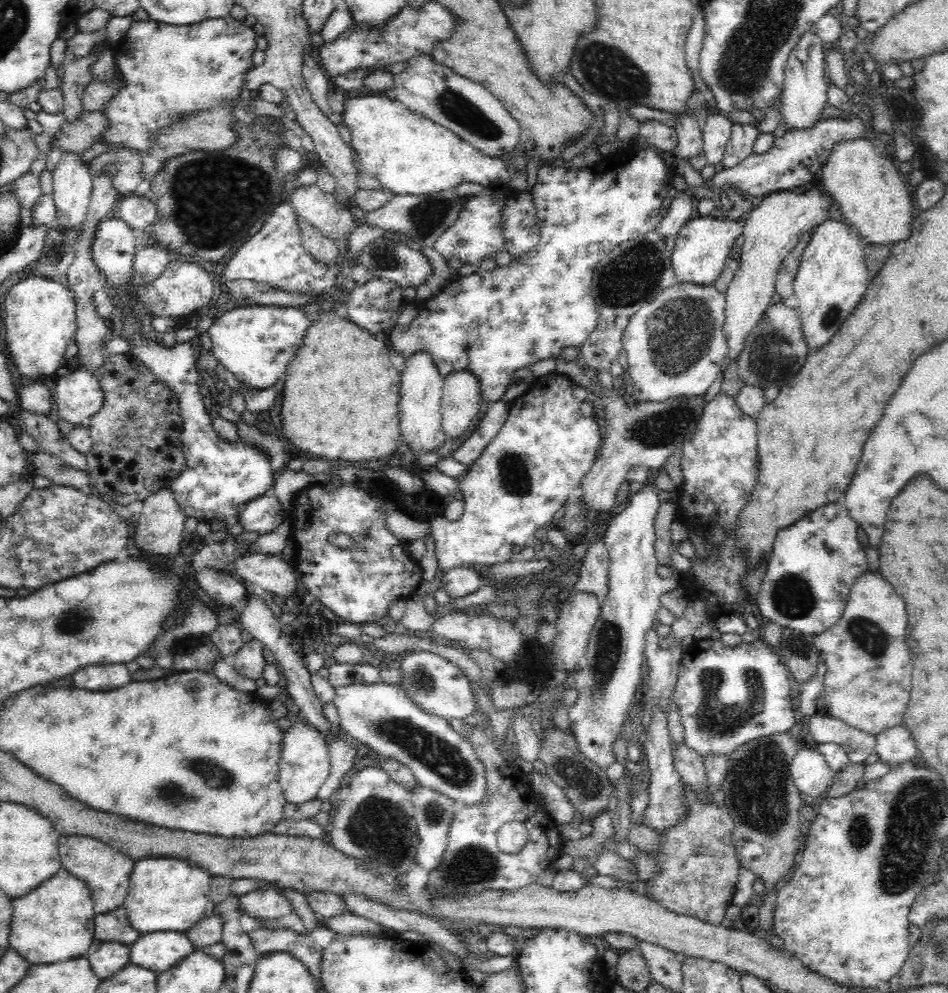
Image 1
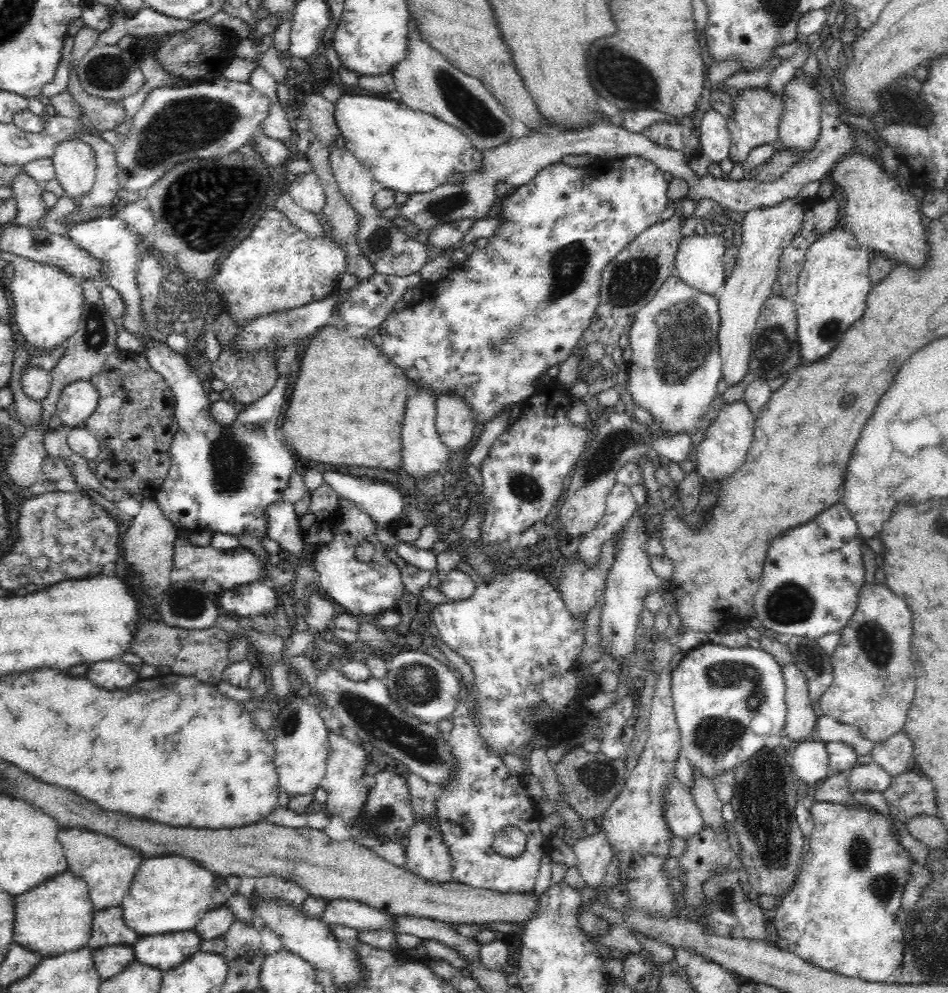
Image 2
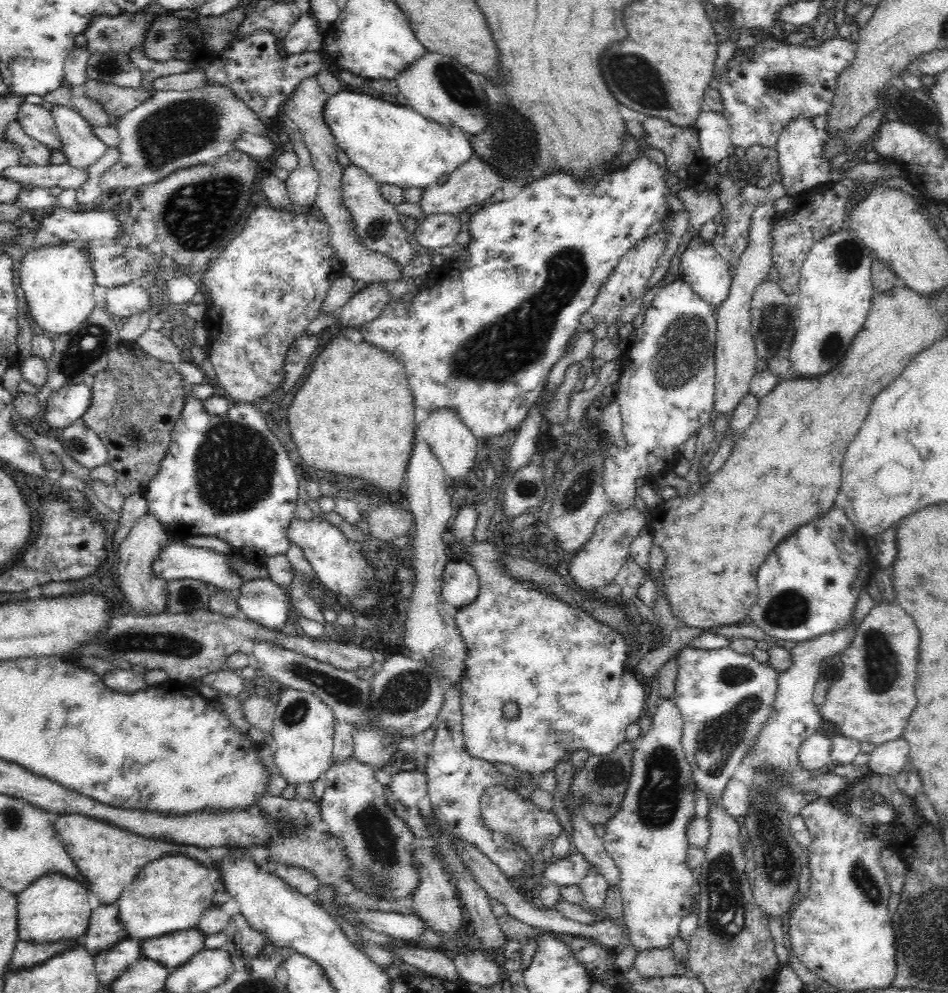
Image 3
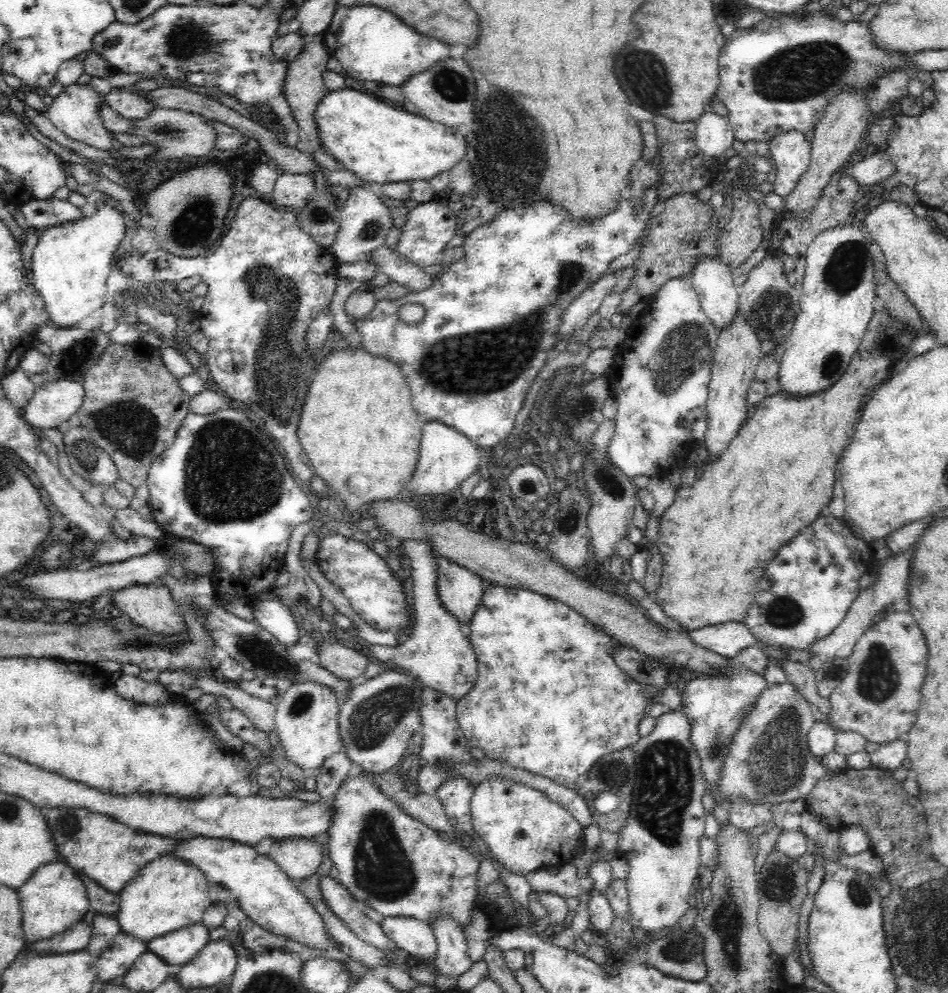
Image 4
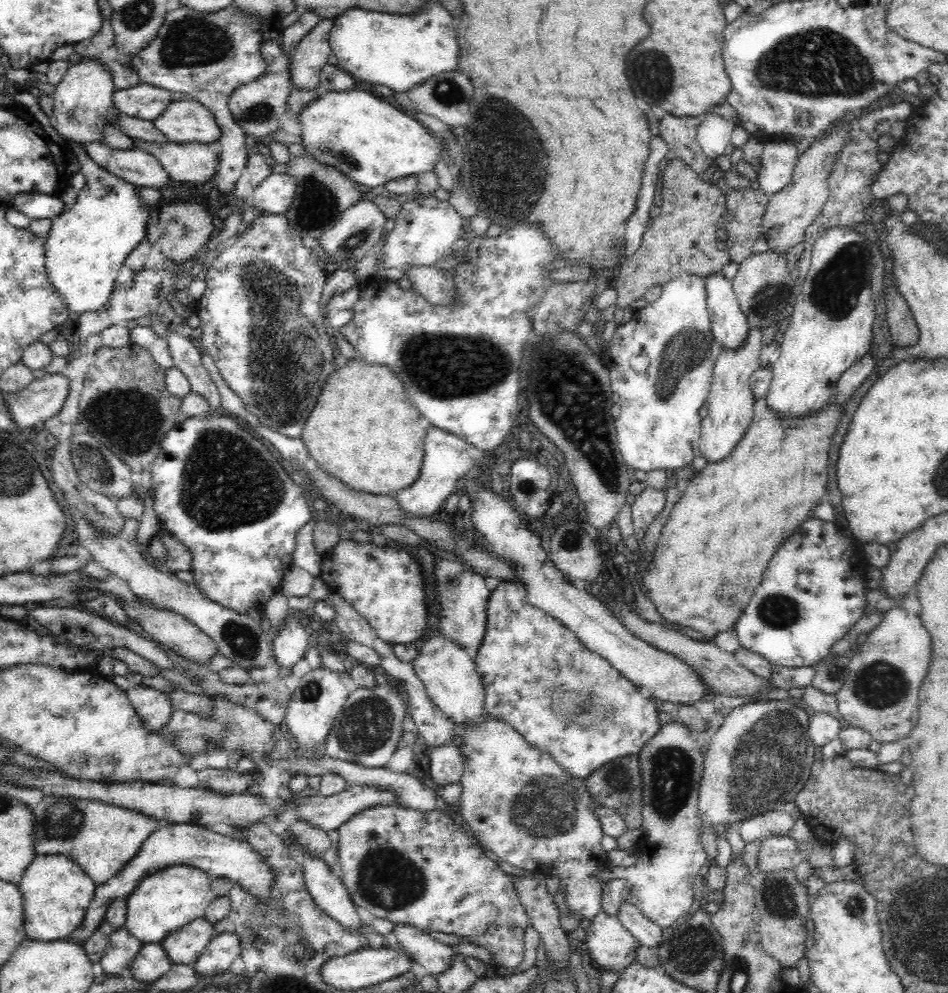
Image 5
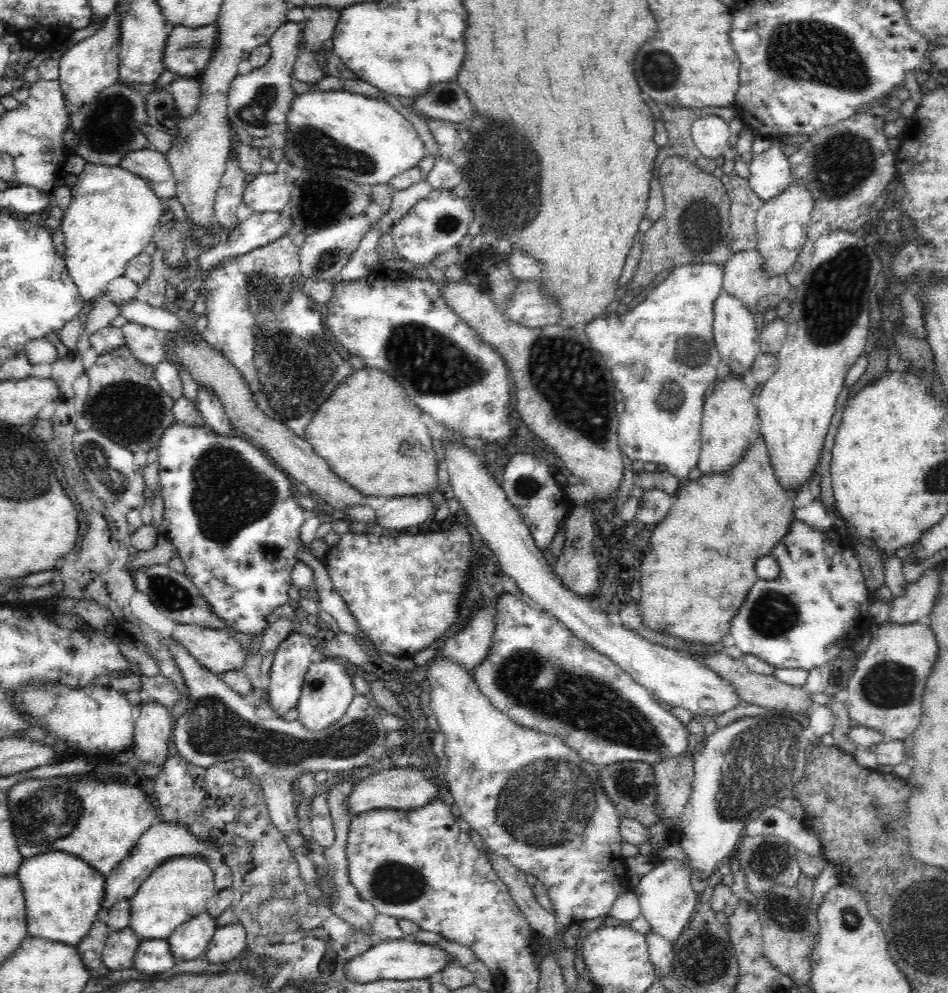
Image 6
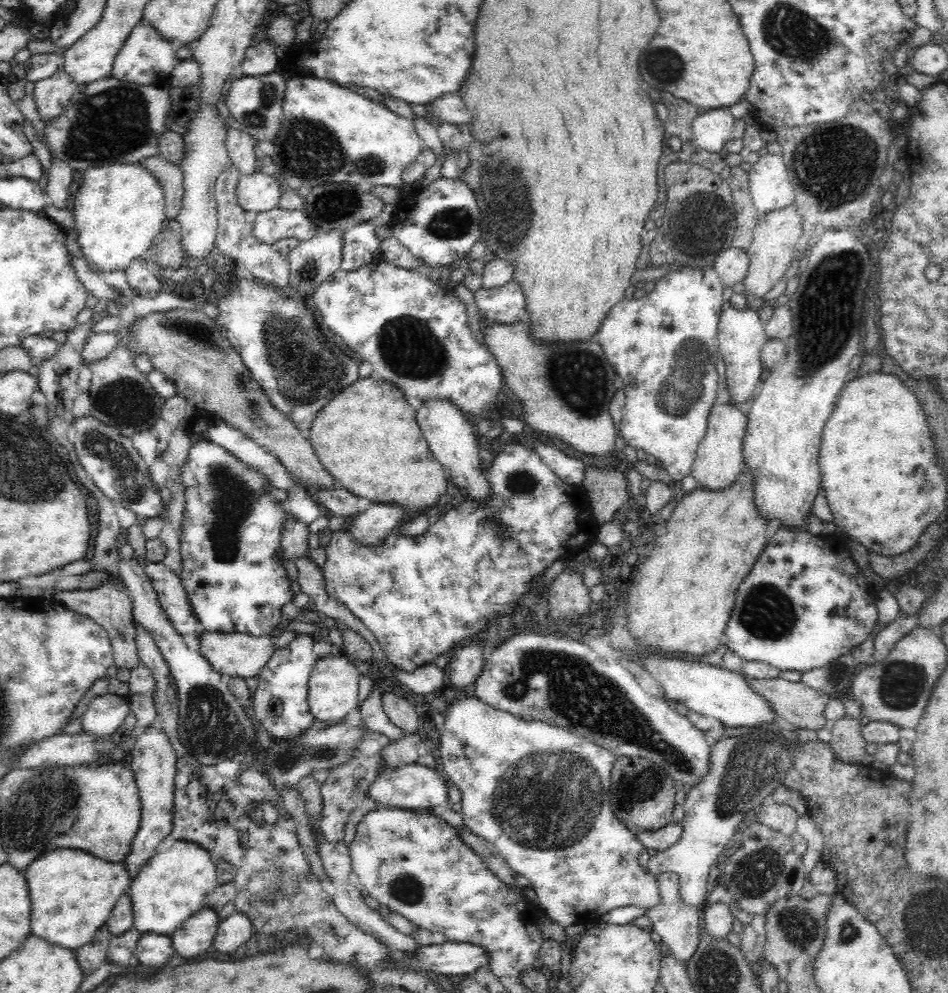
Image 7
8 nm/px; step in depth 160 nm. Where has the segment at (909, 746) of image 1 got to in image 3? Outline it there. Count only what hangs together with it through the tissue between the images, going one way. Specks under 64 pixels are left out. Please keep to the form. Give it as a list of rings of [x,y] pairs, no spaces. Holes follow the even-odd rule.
[[[902,736],[889,740],[884,744],[875,745],[869,752],[867,767],[876,775],[894,775],[910,768],[909,744]]]

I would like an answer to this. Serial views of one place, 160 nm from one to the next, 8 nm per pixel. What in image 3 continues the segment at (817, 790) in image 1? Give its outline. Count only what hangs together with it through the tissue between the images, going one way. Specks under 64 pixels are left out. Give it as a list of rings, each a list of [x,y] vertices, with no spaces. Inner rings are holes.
[[[824,732],[811,734],[798,749],[798,761],[802,767],[811,773],[817,773],[831,761],[831,737]]]

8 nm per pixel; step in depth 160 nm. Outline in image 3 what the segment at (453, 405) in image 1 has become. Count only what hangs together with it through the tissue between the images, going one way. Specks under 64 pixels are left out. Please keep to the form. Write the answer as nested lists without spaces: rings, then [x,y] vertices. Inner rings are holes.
[[[436,408],[419,424],[419,427],[432,453],[444,467],[448,478],[460,481],[460,478],[464,478],[470,470],[473,470],[478,438],[470,432],[454,409]]]

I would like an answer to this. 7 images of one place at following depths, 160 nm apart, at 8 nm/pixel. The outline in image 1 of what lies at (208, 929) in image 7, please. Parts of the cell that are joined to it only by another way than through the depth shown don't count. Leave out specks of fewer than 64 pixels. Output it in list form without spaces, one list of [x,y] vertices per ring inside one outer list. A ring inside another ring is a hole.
[[[161,931],[140,934],[129,947],[129,962],[150,969],[157,974],[176,966],[194,947],[190,939],[180,932]]]

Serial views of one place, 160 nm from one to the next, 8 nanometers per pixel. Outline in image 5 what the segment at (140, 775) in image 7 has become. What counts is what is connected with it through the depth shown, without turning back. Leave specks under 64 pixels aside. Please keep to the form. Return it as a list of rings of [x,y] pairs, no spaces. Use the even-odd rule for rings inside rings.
[[[143,683],[128,686],[124,693],[145,728],[158,730],[170,720],[173,708],[168,694]]]

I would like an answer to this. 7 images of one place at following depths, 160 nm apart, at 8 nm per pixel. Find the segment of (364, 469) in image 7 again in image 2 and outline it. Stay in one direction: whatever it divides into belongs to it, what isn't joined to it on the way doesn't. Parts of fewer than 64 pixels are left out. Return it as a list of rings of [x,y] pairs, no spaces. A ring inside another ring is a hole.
[[[327,325],[320,328],[318,334],[312,339],[312,342],[306,348],[302,356],[302,362],[300,362],[300,374],[298,374],[298,380],[292,388],[292,394],[290,394],[290,404],[288,404],[288,410],[284,414],[284,424],[282,424],[282,432],[286,436],[289,445],[294,450],[295,457],[300,454],[302,460],[316,460],[316,462],[322,462],[322,464],[328,464],[332,468],[344,469],[348,466],[365,466],[368,468],[381,468],[384,470],[396,471],[401,465],[401,438],[400,430],[402,428],[402,420],[404,420],[404,406],[407,402],[407,384],[409,379],[402,370],[396,367],[389,359],[384,355],[384,352],[380,350],[369,338],[353,338],[352,335],[348,336],[347,330],[342,328],[335,328]]]

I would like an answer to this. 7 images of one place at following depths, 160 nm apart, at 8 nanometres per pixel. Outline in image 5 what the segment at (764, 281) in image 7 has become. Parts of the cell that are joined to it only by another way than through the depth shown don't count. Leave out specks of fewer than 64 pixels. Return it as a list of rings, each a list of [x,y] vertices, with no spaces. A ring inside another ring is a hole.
[[[836,122],[837,126],[828,126],[823,131],[824,136],[810,140],[809,147],[799,156],[793,172],[790,184],[787,184],[780,192],[773,194],[767,204],[761,234],[769,243],[771,250],[786,252],[788,248],[796,246],[803,239],[805,230],[814,222],[814,219],[822,212],[824,203],[830,196],[829,176],[833,171],[837,156],[847,141],[849,126],[852,122]]]

